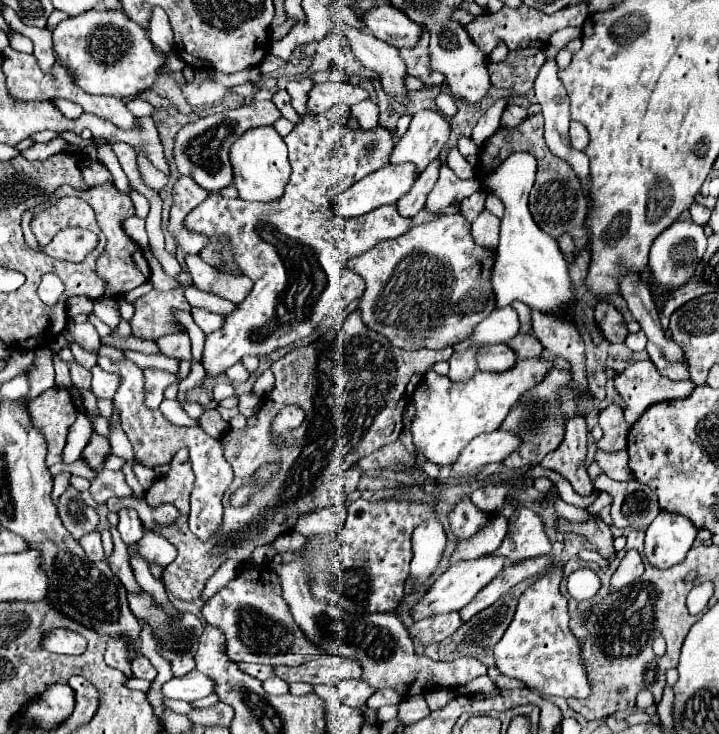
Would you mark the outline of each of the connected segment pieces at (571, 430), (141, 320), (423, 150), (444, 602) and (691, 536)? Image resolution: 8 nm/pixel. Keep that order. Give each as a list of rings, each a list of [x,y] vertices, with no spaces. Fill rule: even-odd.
[[[575,414],[571,420],[567,420],[567,432],[565,440],[557,450],[545,456],[541,462],[545,468],[559,472],[565,476],[573,490],[581,496],[589,496],[593,492],[591,478],[585,468],[585,454],[587,454],[587,422],[583,414]]]
[[[187,272],[187,282],[177,282],[177,286],[169,292],[159,292],[151,290],[149,294],[141,296],[133,306],[135,306],[135,316],[131,320],[133,336],[143,338],[143,340],[157,340],[159,336],[165,334],[175,334],[177,330],[173,328],[175,316],[173,308],[189,310],[189,302],[185,300],[185,288],[191,286],[191,274]]]
[[[419,110],[413,114],[409,130],[399,138],[389,156],[389,164],[415,164],[419,176],[429,162],[439,156],[439,150],[449,138],[449,122],[437,110]]]
[[[481,556],[475,560],[467,560],[467,562],[457,562],[453,564],[447,572],[443,572],[433,586],[425,592],[425,596],[409,610],[409,616],[413,620],[423,620],[435,614],[445,614],[445,612],[457,612],[461,610],[469,600],[475,598],[475,594],[485,588],[485,584],[489,584],[503,568],[507,566],[505,558],[493,558],[493,556]]]
[[[661,512],[647,528],[645,558],[655,568],[671,568],[685,560],[697,538],[693,522],[681,514]]]

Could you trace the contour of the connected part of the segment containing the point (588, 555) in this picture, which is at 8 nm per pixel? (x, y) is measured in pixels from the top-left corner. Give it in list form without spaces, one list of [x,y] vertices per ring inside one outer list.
[[[583,550],[581,554],[579,554],[587,564],[595,564],[600,566],[600,568],[604,568],[609,565],[609,561],[601,557],[598,552],[593,550]]]

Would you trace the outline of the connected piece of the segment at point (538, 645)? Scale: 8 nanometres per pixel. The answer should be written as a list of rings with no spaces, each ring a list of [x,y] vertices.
[[[555,570],[525,590],[513,622],[495,646],[495,666],[501,674],[521,680],[533,692],[561,698],[587,698],[589,682],[579,658],[579,642],[569,632],[567,598],[559,592],[559,582],[561,570]]]

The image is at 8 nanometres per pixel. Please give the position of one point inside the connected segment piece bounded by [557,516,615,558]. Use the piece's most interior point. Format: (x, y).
(595, 530)

